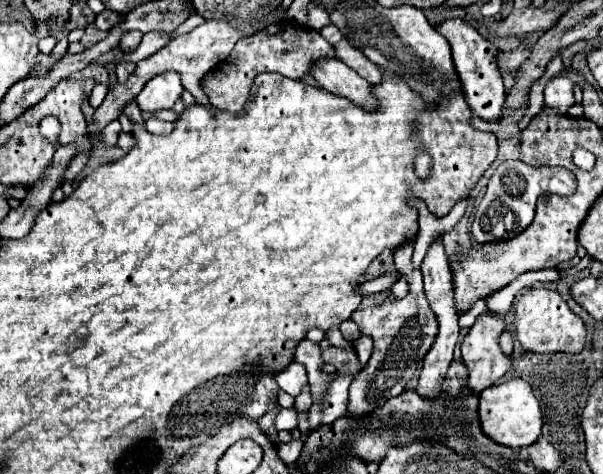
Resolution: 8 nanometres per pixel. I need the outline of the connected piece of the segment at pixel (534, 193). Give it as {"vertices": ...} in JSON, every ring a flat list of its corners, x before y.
{"vertices":[[520,159,502,161,488,181,486,195,476,207,472,221,472,237,480,245,512,239,532,223,536,201,540,195,544,195,544,191,572,195,574,189,576,189,576,177,572,175,572,171,564,167,532,167]]}

